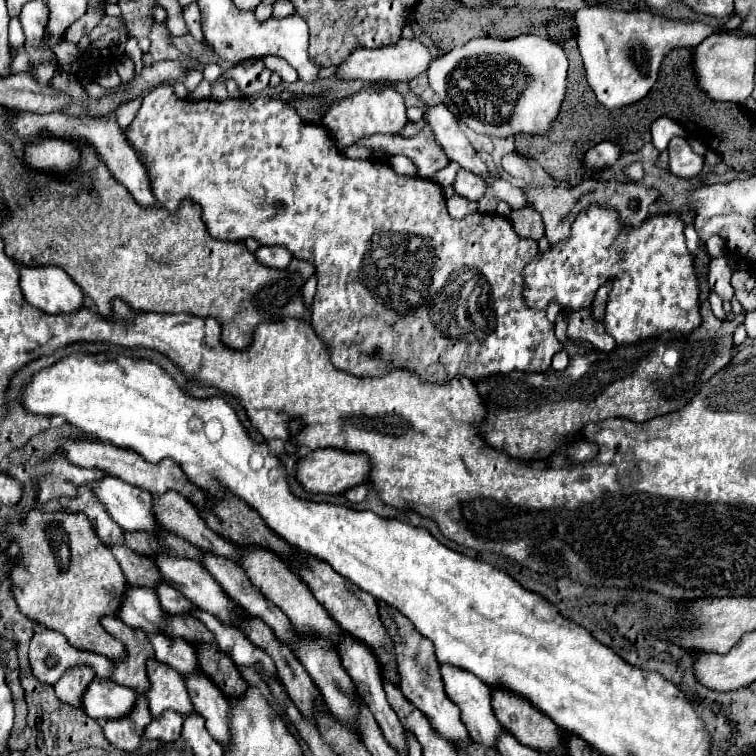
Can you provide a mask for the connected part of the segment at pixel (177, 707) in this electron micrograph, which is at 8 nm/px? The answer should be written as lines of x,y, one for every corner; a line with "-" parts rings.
147,660
147,676
149,676
149,710
151,714
161,714
165,710
175,710
179,714
189,714
193,710
191,698
185,690
183,678
173,668
157,662

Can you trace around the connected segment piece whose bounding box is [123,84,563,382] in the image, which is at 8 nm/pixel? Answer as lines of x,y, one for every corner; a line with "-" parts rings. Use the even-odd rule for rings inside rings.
161,84
153,88
141,102
141,108
135,116
135,120
123,130
129,146
139,152
139,160
145,166
153,196
157,198
157,204
167,208
169,212
177,210
181,200
193,200
203,208
203,222
207,224
207,230
217,240
245,240
255,238
263,246
285,246
295,258
307,260
317,270
317,294
311,304
311,324
319,338
331,348
333,364
339,370
353,372
355,376
375,376
385,374
389,366
405,366
411,370
417,370
421,378
433,380
433,382
445,382
457,374
467,376
471,380
489,376
489,374
509,374
513,370
521,372
545,372
551,368
551,358
555,352
563,348
563,344
553,334
553,324
547,320
545,310
529,308
529,304
523,298
523,268
537,258
539,248
533,240
523,240
513,232
513,226
507,218
497,214
469,214
463,220
453,220
447,214
445,196
439,184
433,180
423,178
397,178
387,162
381,160
351,160
337,152
337,146
333,138
329,138
327,130
319,124
303,124
289,106
281,106
277,98
263,98
257,100
241,100
241,98
227,98
223,102
215,100
181,100
175,96
173,88
169,84

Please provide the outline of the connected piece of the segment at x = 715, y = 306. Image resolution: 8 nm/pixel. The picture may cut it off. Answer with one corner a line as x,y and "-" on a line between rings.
711,291
710,294
712,295
709,295
708,300
714,315
723,321
727,320
727,313
723,309
723,300
718,295
714,295
716,294
714,291

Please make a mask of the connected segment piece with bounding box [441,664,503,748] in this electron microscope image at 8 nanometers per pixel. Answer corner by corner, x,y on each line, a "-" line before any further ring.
449,664
441,666
441,678
445,684
445,694
461,710
461,722
469,730
469,736
475,742
481,742
483,746
495,748
495,738
497,738
497,734
501,734
503,726
499,724
499,720
495,718
495,714
491,710
491,688
485,682
481,682
475,674
469,674
467,670
461,670
461,668
449,666

